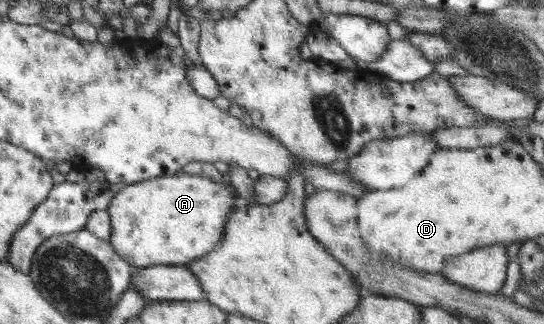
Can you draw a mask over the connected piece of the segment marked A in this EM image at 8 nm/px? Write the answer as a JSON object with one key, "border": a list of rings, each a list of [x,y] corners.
{"border":[[[181,172],[123,186],[106,209],[111,223],[109,241],[120,258],[129,262],[133,268],[156,264],[187,265],[191,261],[202,260],[215,251],[226,235],[226,225],[234,212],[234,189],[230,184],[230,181],[215,181],[214,178]]]}

